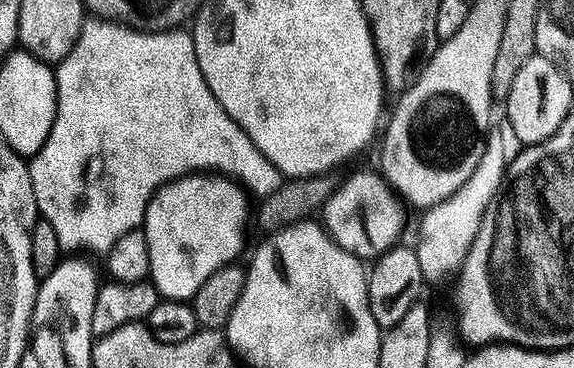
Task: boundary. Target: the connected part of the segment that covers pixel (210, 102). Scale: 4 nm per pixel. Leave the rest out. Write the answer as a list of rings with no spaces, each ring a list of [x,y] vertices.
[[[92,18],[87,21],[74,46],[74,50],[55,69],[56,85],[58,86],[58,114],[54,122],[54,130],[50,130],[50,138],[46,146],[37,156],[31,157],[32,181],[34,182],[34,198],[40,208],[40,216],[58,234],[61,249],[68,254],[106,254],[118,242],[118,238],[126,238],[126,234],[137,231],[143,225],[144,216],[148,212],[148,203],[154,198],[159,188],[165,188],[170,182],[180,180],[183,176],[197,174],[219,174],[239,182],[253,197],[265,198],[274,194],[286,183],[286,177],[269,162],[266,154],[254,146],[254,142],[226,114],[226,110],[214,98],[210,86],[204,80],[202,70],[196,57],[196,42],[193,33],[188,30],[173,30],[171,32],[135,32],[122,24],[114,24],[111,20]]]

